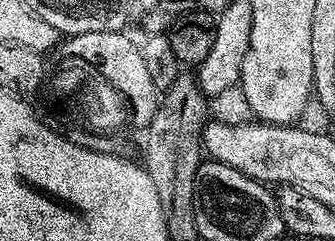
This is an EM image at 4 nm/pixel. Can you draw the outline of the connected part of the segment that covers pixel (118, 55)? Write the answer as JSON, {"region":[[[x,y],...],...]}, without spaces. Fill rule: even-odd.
{"region":[[[113,30],[112,32],[80,32],[67,37],[60,46],[63,55],[76,56],[82,54],[82,57],[88,59],[88,64],[114,90],[125,90],[129,94],[131,101],[134,102],[134,111],[138,120],[138,127],[145,128],[150,125],[152,116],[158,111],[160,101],[160,91],[156,84],[152,84],[152,75],[148,72],[148,67],[144,65],[144,56],[142,47],[137,41],[126,35],[126,32]]]}

